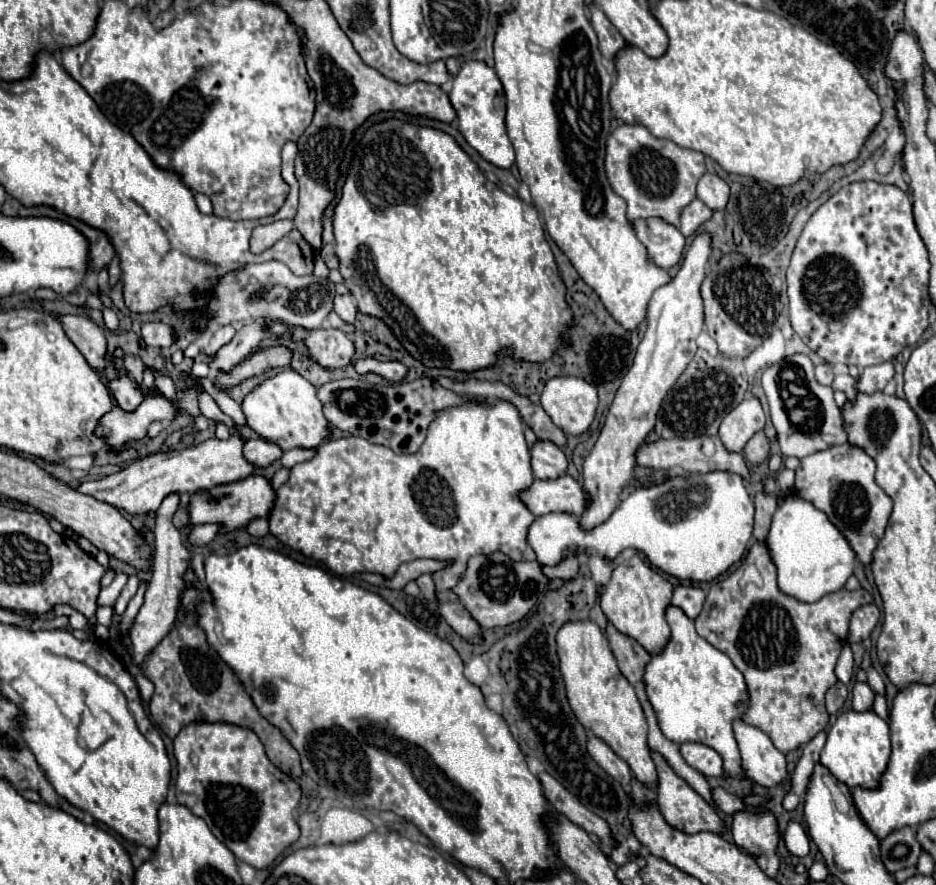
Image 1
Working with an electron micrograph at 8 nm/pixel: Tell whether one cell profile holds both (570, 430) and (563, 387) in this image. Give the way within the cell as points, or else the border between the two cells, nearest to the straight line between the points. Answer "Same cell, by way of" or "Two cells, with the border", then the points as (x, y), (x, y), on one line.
Same cell, by way of (569, 429)

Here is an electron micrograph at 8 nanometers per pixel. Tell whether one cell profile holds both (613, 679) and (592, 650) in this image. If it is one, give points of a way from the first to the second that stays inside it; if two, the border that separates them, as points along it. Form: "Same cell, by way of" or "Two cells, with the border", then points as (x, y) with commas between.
Same cell, by way of (609, 663)

